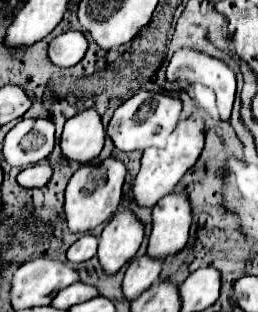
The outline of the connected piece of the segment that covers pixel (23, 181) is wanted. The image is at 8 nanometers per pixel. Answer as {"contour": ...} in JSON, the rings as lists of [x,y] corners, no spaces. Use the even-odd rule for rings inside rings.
{"contour":[[[35,164],[25,168],[19,176],[17,176],[17,184],[25,190],[33,190],[33,188],[41,188],[49,182],[51,178],[51,168],[45,164]]]}

